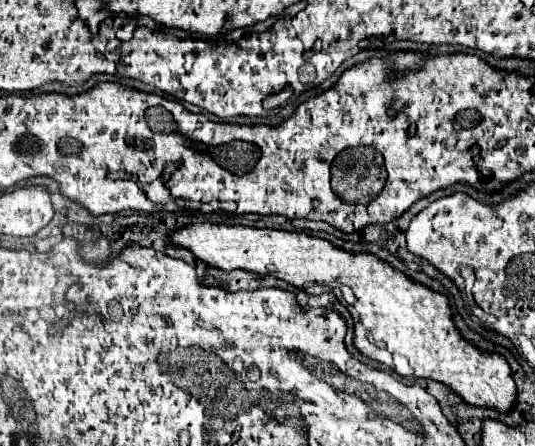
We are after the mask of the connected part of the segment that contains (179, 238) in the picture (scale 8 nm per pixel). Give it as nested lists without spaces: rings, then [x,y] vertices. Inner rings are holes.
[[[192,223],[174,229],[168,233],[168,241],[174,247],[188,249],[202,263],[222,271],[244,269],[258,275],[274,275],[308,295],[334,293],[354,319],[356,351],[368,359],[394,369],[394,355],[402,355],[408,359],[414,377],[446,385],[468,405],[490,407],[498,413],[510,413],[516,407],[516,383],[506,359],[498,353],[480,353],[462,339],[452,323],[450,305],[444,295],[410,281],[404,273],[392,269],[374,255],[352,255],[336,249],[326,239],[316,239],[306,233],[210,223]],[[340,285],[352,289],[352,303],[344,299]]]

